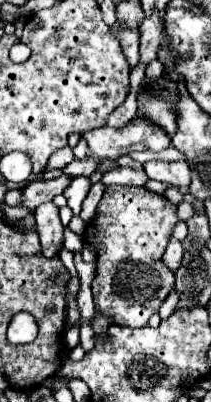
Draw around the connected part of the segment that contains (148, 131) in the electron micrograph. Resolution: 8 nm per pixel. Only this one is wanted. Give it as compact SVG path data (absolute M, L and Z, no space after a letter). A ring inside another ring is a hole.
M131 120L125 128L95 128L95 130L89 130L83 134L83 138L87 140L89 144L89 158L85 160L73 160L71 164L67 164L63 168L65 174L69 176L91 176L97 168L97 164L103 160L103 158L111 158L111 160L117 160L123 155L126 155L134 150L153 150L153 152L161 152L161 150L167 149L167 146L171 144L171 138L155 124L149 124L147 120Z

